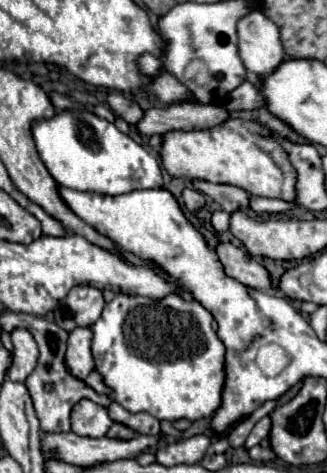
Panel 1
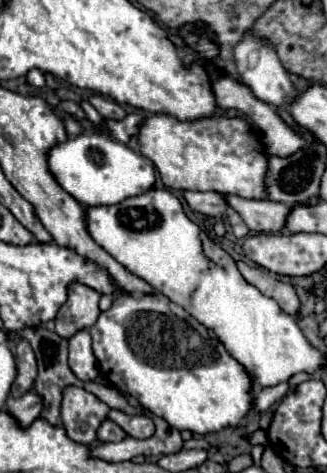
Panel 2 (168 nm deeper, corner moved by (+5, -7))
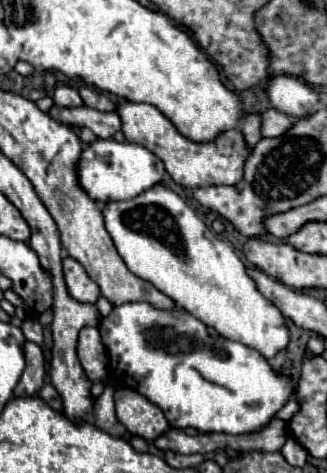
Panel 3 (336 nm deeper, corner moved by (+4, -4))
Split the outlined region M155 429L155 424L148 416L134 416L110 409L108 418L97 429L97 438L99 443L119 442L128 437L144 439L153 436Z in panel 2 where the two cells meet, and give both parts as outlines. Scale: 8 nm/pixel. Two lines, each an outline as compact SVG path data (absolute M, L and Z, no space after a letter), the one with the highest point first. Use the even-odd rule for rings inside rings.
M110 409L108 417L123 428L128 437L137 439L150 438L156 429L152 419L148 416L134 416L121 410Z
M108 417L99 425L97 438L99 443L119 442L124 440L124 438L128 438L128 434L115 421Z

